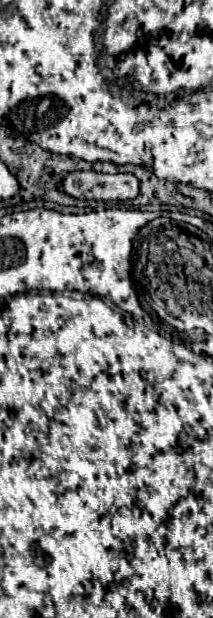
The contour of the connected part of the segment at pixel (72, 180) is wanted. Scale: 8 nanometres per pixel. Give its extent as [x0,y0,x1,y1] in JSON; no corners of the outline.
[59,171,139,201]

